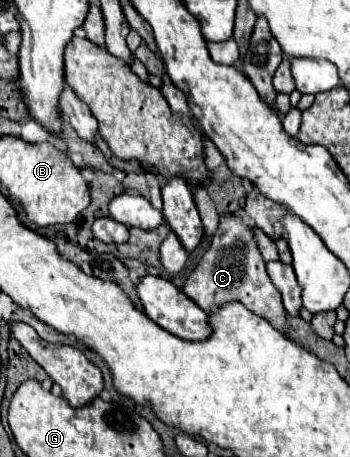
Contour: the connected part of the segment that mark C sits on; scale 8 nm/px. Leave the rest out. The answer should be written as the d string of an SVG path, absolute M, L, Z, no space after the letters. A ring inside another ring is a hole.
M222 215L220 217L220 225L218 225L218 231L214 233L212 245L204 253L198 267L186 279L184 293L206 313L218 309L218 305L222 305L222 303L240 301L250 311L266 317L282 333L286 333L286 329L288 329L280 293L276 291L276 287L272 285L272 281L266 273L266 263L254 243L252 227L246 225L236 215Z

